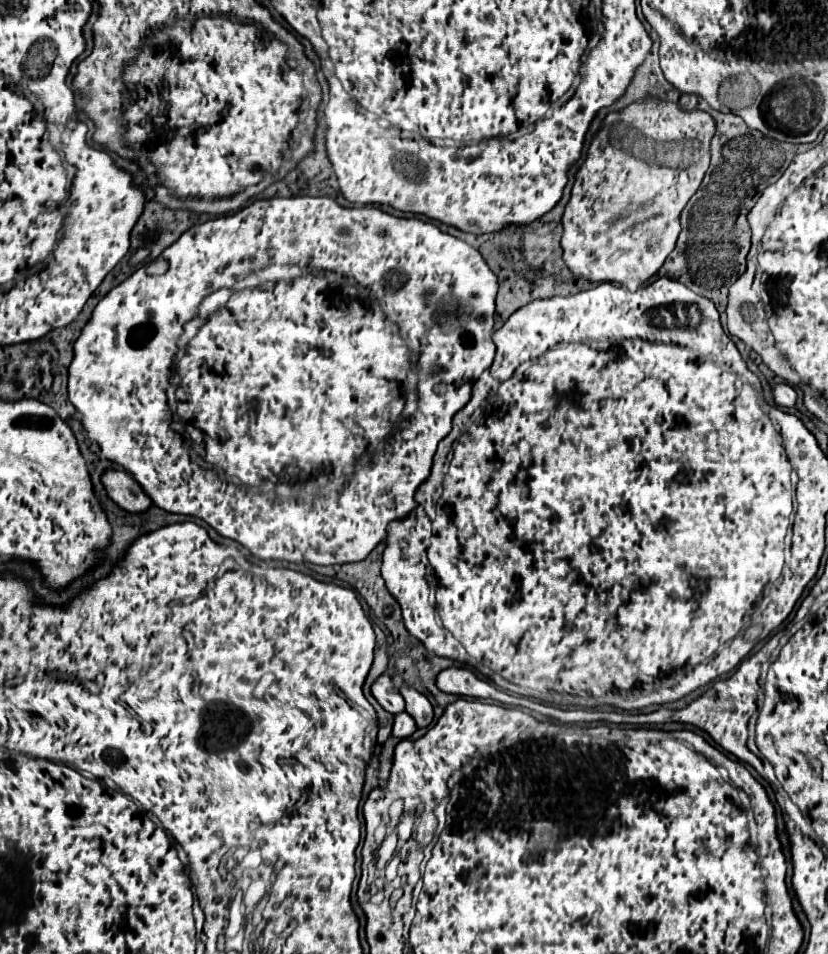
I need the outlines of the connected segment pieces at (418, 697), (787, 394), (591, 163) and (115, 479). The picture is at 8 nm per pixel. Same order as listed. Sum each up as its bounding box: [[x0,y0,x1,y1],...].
[[399,686,433,728],[771,384,797,408],[561,94,717,290],[101,468,151,512]]

